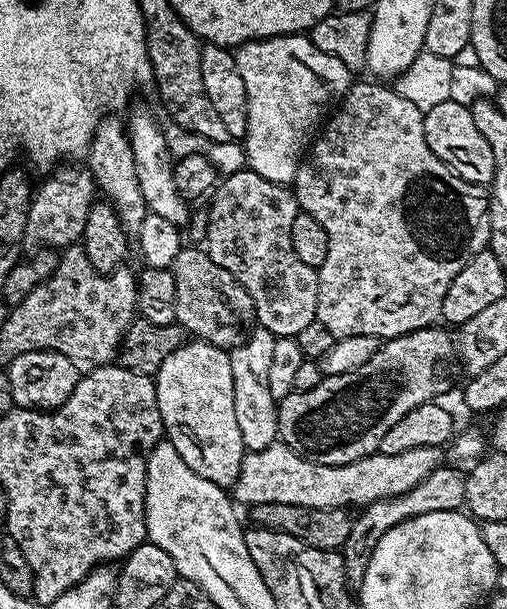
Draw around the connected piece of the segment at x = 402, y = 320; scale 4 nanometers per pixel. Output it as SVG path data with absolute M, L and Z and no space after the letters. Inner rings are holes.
M369 81L350 84L345 96L340 98L341 110L328 118L329 126L321 133L321 138L308 150L307 156L302 160L297 179L295 192L300 212L311 215L311 219L319 219L323 231L327 231L327 259L323 259L320 269L317 270L319 283L319 299L317 300L317 320L331 331L334 339L350 337L351 335L367 335L378 339L402 337L414 333L417 329L428 329L434 324L433 320L441 317L443 295L447 295L447 287L451 287L451 279L475 259L475 255L486 252L489 243L489 210L491 208L491 193L486 186L467 183L431 147L425 142L423 111L405 97L404 92L396 88L388 89L388 84L377 83L372 85Z

